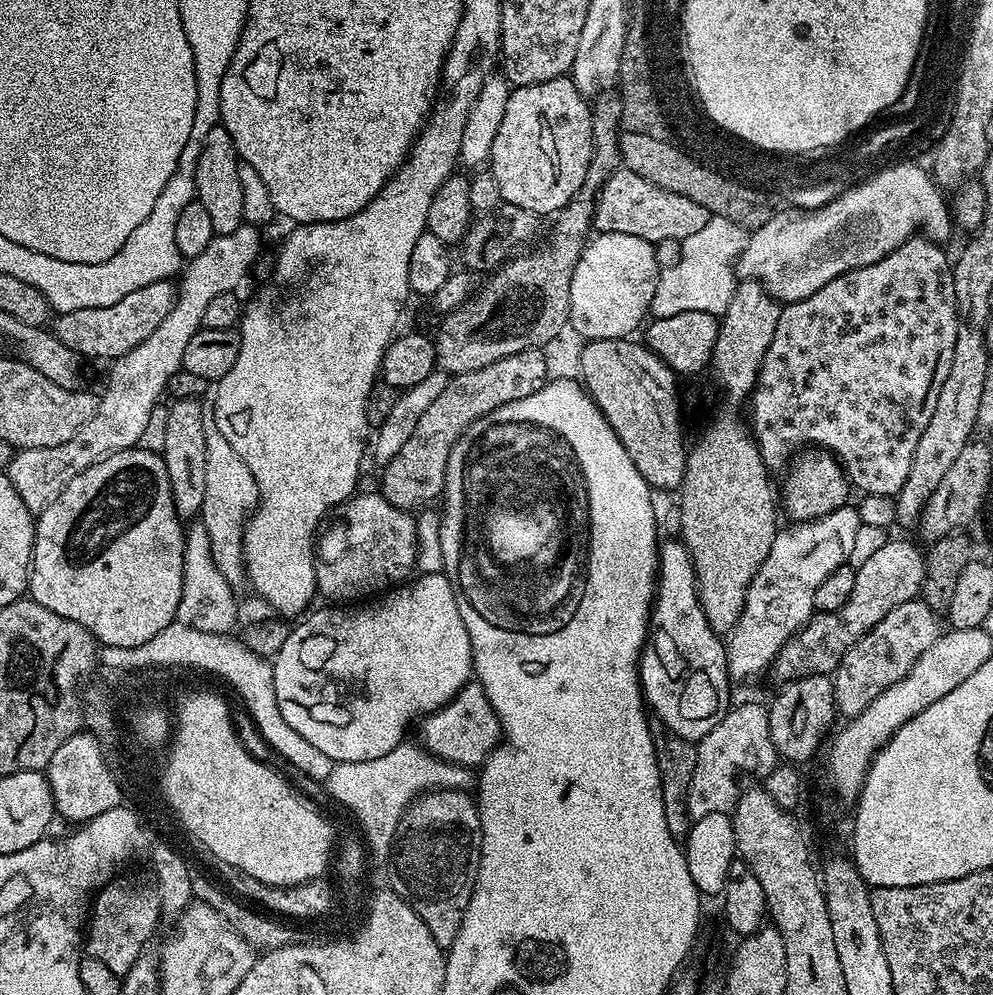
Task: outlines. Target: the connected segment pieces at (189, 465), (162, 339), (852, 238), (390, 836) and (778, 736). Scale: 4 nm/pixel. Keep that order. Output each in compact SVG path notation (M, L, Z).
M197 398L173 399L168 408L168 417L164 420L164 448L162 455L166 474L170 478L170 490L176 503L176 513L181 521L192 522L202 513L202 502L206 498L206 430L202 426L204 404Z
M243 223L238 230L234 230L234 234L216 235L210 242L210 246L206 246L206 250L202 250L202 254L187 261L178 280L176 301L170 314L166 314L166 318L162 318L158 330L154 330L154 334L150 334L150 338L146 338L146 342L138 342L138 346L134 346L134 350L111 361L109 368L112 369L108 372L108 385L105 386L104 392L102 391L98 410L94 410L94 418L90 418L90 422L86 422L86 426L82 426L82 430L78 430L78 434L74 434L74 438L62 442L62 446L22 448L13 455L6 474L10 478L14 490L18 490L18 498L22 498L24 505L33 514L44 512L46 506L50 506L50 502L54 502L54 498L58 498L58 494L62 494L62 490L66 490L66 486L70 486L70 482L74 482L74 478L78 478L78 474L82 474L82 470L90 470L90 466L110 458L110 454L118 454L127 448L137 447L143 441L140 439L143 438L144 431L147 430L148 423L152 420L152 411L155 410L160 395L162 397L165 395L173 374L181 371L182 354L186 354L186 346L190 342L190 338L194 338L194 334L201 329L200 323L202 314L206 311L206 305L218 294L236 292L239 289L239 284L247 278L252 263L259 258L260 232L259 227Z
M892 162L880 179L873 180L859 191L835 198L821 212L800 215L790 212L783 220L788 232L779 220L773 220L765 231L752 241L751 248L744 253L742 261L735 263L735 271L745 280L757 280L781 305L793 304L802 298L810 298L814 290L822 290L826 282L838 278L855 268L878 262L890 254L902 242L921 232L929 240L944 242L954 232L952 213L945 193L936 185L933 174L927 167L919 168L911 162Z
M402 742L388 754L384 754L380 758L367 759L366 762L335 763L324 782L331 796L353 813L350 814L364 836L366 850L371 861L373 858L376 862L384 861L385 863L391 857L392 844L400 819L404 815L404 809L417 799L418 792L424 789L434 790L434 792L457 791L470 794L479 787L479 775L473 769L441 760L421 745L414 746L408 743Z
M807 676L789 680L781 688L784 689L773 698L772 704L767 705L770 742L774 742L774 750L781 761L804 766L819 750L824 735L826 740L833 731L832 723L838 720L832 676Z

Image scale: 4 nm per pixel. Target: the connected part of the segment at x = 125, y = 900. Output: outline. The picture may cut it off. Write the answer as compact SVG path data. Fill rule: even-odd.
M117 874L96 893L94 903L90 908L90 919L86 924L86 952L87 955L98 958L123 978L137 959L145 955L148 939L156 932L156 923L162 920L160 900L155 883L151 879L143 880L140 876L124 876Z

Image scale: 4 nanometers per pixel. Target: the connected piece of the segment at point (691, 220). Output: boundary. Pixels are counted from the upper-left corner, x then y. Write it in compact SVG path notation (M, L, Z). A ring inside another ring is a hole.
M621 166L608 175L594 197L591 227L597 233L634 234L634 238L660 246L663 240L681 242L695 234L705 226L709 215L698 202L654 186L646 178L634 174L634 170Z

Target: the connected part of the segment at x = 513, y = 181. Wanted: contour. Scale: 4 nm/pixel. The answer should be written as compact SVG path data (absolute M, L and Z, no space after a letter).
M560 76L550 82L538 82L525 88L512 88L509 91L506 114L502 114L502 126L498 126L498 135L494 137L490 157L490 171L503 203L537 214L555 214L576 199L592 161L594 112L591 107L588 109L588 104L589 101L568 76Z

